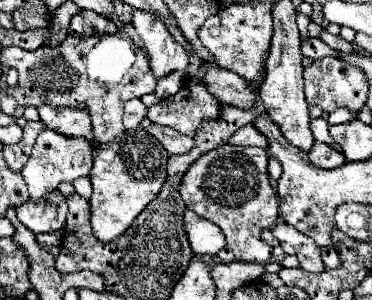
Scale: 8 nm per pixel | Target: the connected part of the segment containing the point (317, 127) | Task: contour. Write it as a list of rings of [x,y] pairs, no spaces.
[[[311,119],[311,131],[313,131],[313,135],[315,135],[315,141],[323,141],[323,143],[331,143],[333,147],[337,145],[335,141],[331,141],[331,137],[329,137],[329,133],[327,133],[327,121],[325,119]]]

